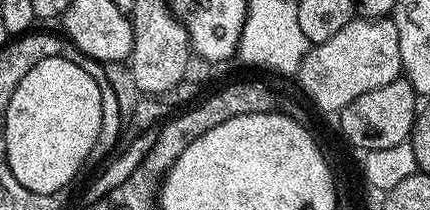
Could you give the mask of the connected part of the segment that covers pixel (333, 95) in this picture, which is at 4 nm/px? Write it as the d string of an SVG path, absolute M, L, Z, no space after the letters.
M354 17L353 21L343 24L331 40L327 40L318 46L310 45L309 50L303 56L301 67L297 69L296 81L301 81L301 90L318 106L327 113L336 115L351 100L363 96L363 92L371 92L371 88L383 88L383 84L391 84L391 80L402 77L402 64L399 52L399 29L388 18L363 18Z

